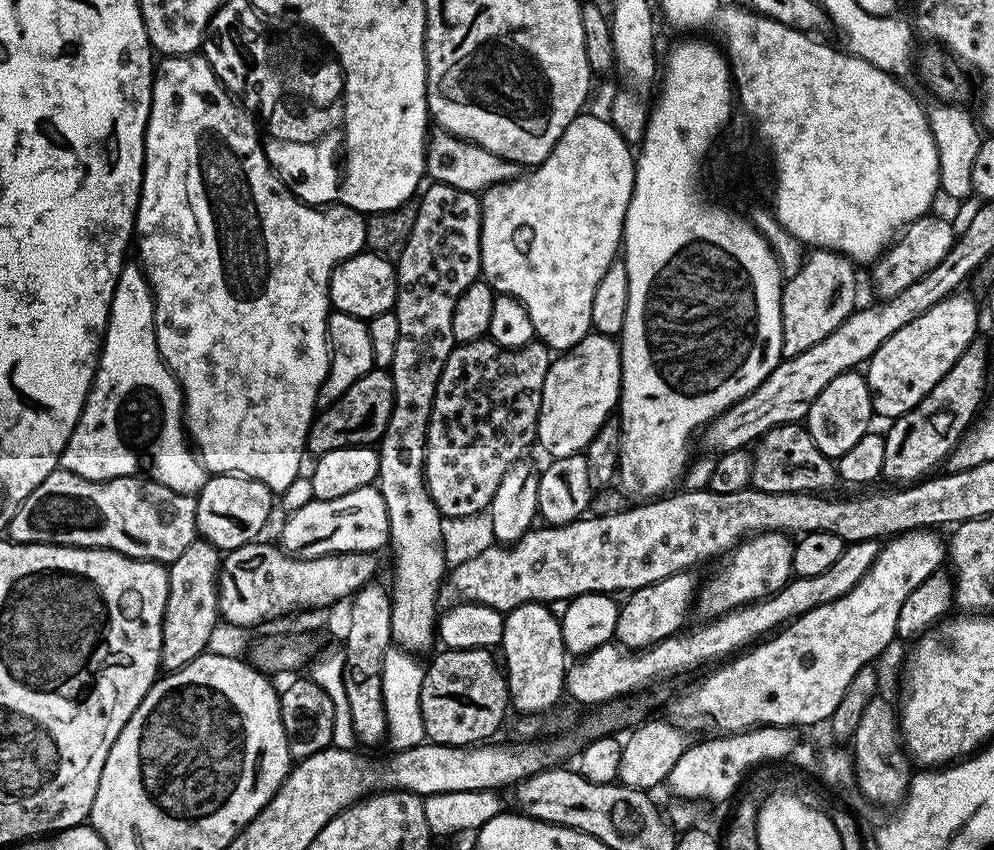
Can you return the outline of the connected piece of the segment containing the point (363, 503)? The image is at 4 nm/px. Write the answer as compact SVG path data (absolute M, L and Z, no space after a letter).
M369 486L362 490L354 490L354 494L346 494L342 498L333 500L311 500L301 509L287 513L286 521L280 528L279 547L283 548L289 556L298 558L318 558L335 552L371 552L379 553L379 548L389 543L388 539L388 515L386 514L386 502L382 502L382 494L375 486Z

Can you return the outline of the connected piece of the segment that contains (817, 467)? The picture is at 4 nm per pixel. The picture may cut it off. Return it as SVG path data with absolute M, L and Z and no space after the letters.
M803 423L783 424L771 428L760 437L751 449L752 482L751 487L766 494L794 494L795 492L831 493L831 488L838 484L835 463L814 446L807 427Z

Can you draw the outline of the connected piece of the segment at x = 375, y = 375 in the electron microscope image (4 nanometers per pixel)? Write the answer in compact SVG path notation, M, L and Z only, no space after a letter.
M391 371L367 372L338 402L329 408L317 411L308 431L307 451L313 457L330 454L330 450L342 450L346 446L372 446L384 436L394 410L394 382Z

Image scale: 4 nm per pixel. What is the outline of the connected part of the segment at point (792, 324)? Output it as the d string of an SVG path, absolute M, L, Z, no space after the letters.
M809 251L808 261L797 270L796 276L787 277L780 293L782 314L782 357L797 356L802 350L810 350L822 338L826 338L857 307L856 272L853 261L838 252Z

